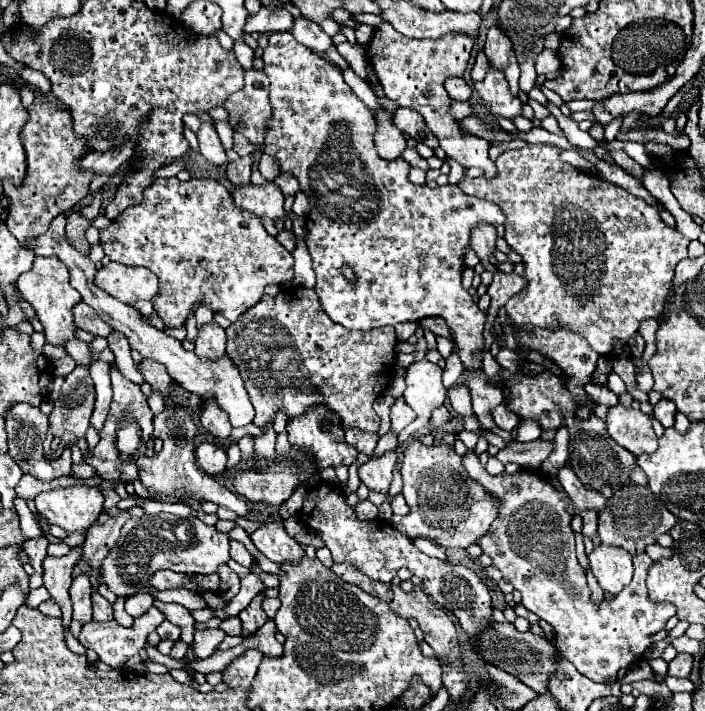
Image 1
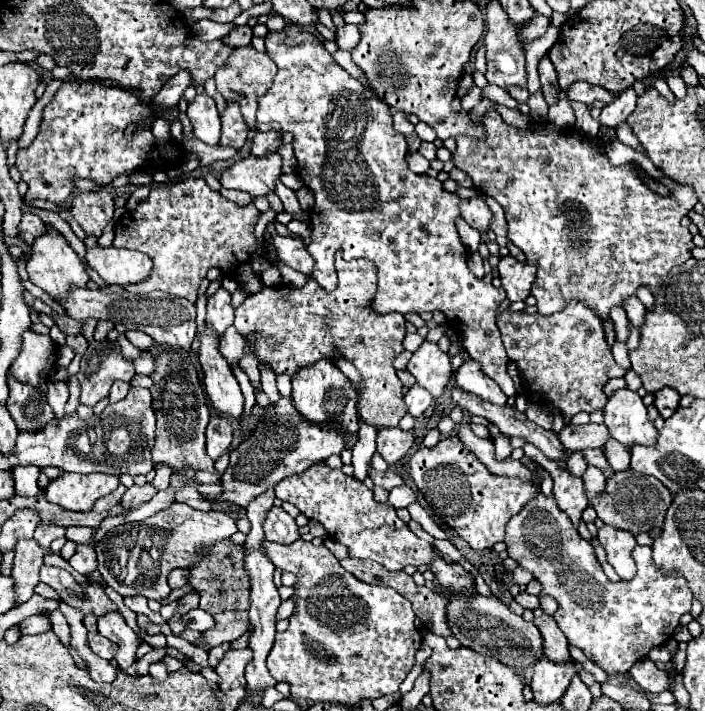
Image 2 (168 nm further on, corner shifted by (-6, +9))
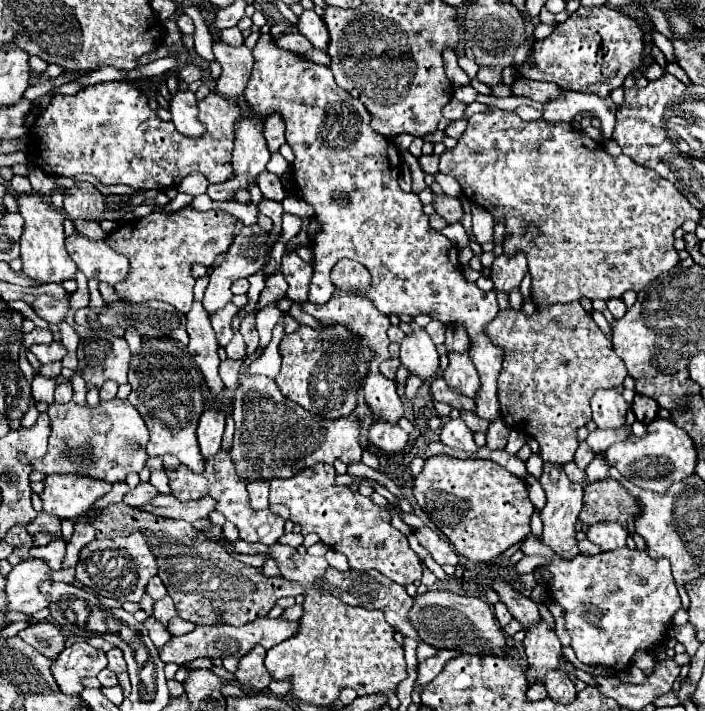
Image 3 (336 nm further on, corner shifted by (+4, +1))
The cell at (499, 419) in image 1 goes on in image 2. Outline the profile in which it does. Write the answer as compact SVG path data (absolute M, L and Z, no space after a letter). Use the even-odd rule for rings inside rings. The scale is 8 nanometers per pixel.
M465 360L459 370L455 372L455 382L461 390L467 390L471 394L481 396L483 400L489 400L493 404L503 406L507 402L507 396L503 396L501 388L495 384L495 380L487 378L481 370L481 364L477 360Z

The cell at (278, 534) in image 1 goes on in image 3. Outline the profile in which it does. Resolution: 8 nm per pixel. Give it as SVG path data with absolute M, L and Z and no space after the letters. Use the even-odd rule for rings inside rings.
M219 452L217 456L213 456L213 460L205 460L203 474L195 474L181 464L173 474L169 474L169 486L171 486L171 494L179 500L197 500L203 496L213 496L217 500L215 510L221 512L229 522L233 522L237 526L239 536L245 542L261 542L261 544L271 546L271 544L279 542L279 538L285 534L283 532L283 524L285 524L283 518L275 516L269 508L257 510L257 512L253 512L249 508L245 482L237 476L233 462L229 460L229 452Z

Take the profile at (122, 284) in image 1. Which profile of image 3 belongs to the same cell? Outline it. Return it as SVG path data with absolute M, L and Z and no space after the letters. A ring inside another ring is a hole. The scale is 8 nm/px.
M75 234L67 238L65 244L71 260L89 280L97 278L99 282L115 286L125 280L125 274L129 274L129 260L105 246L103 240L93 242L81 234Z

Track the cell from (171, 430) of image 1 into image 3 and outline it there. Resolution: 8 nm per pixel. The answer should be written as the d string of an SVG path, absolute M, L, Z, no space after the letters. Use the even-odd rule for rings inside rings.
M145 340L139 356L131 360L129 366L129 384L133 386L129 398L131 404L139 410L141 418L149 428L149 456L165 456L173 454L181 464L193 468L195 474L203 474L205 460L197 446L197 422L205 410L201 398L201 374L193 360L189 360L189 352L185 352L183 344L177 340Z

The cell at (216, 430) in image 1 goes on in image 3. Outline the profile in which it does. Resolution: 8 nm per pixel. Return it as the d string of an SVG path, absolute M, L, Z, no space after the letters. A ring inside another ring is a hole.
M193 302L193 308L187 312L187 332L189 332L189 354L199 366L205 384L211 396L219 396L225 386L219 378L219 356L217 356L217 340L213 336L213 328L209 322L209 314L205 312L201 302Z

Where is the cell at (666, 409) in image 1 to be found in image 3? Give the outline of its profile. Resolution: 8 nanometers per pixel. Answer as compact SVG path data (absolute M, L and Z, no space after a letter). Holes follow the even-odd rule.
M635 394L635 400L633 400L633 404L631 404L631 410L635 412L635 416L637 416L639 422L651 424L651 422L657 418L659 404L657 404L657 400L653 400L653 398L649 398L649 396Z

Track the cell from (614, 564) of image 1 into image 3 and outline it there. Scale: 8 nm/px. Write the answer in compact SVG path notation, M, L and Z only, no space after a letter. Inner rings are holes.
M593 524L587 530L587 540L597 544L603 552L625 546L627 530L621 524Z

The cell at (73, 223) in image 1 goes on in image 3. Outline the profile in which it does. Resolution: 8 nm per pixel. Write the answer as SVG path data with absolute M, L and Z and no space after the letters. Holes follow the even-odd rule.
M81 182L65 192L65 212L71 220L101 222L105 214L105 196L89 182Z

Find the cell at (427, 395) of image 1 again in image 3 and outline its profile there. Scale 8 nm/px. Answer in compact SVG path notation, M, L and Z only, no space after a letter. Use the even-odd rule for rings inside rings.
M425 330L405 336L401 342L401 364L423 382L431 382L439 374L439 354Z

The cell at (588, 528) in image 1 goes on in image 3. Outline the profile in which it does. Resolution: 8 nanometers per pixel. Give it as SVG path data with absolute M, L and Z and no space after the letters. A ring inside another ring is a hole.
M575 462L565 464L565 466L563 466L563 470L565 470L565 474L567 474L573 482L577 482L577 484L581 484L581 486L587 486L587 484L589 484L589 482L587 482L585 472L583 472L583 470L579 470L579 468L575 466Z

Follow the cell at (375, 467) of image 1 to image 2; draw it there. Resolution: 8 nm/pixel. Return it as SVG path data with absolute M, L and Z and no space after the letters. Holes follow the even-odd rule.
M379 428L377 432L377 452L387 460L387 464L399 462L407 456L409 448L413 446L413 430L401 428Z

